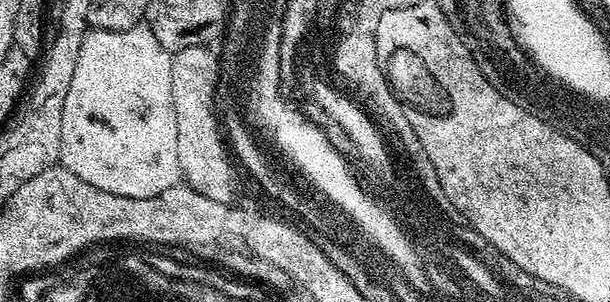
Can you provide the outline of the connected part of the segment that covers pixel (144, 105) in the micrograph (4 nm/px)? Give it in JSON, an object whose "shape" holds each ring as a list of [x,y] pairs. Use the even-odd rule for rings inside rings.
{"shape":[[[146,24],[131,26],[125,30],[89,29],[82,40],[82,52],[78,52],[78,64],[74,68],[74,80],[70,80],[70,92],[66,92],[66,104],[62,108],[62,148],[60,149],[59,165],[64,166],[74,176],[82,176],[86,184],[94,184],[94,188],[102,188],[106,192],[114,192],[114,196],[130,196],[131,198],[149,198],[166,192],[166,188],[179,186],[182,182],[182,173],[174,168],[172,160],[172,134],[164,134],[164,92],[170,85],[172,71],[172,54],[158,40],[154,40],[154,32]]]}

